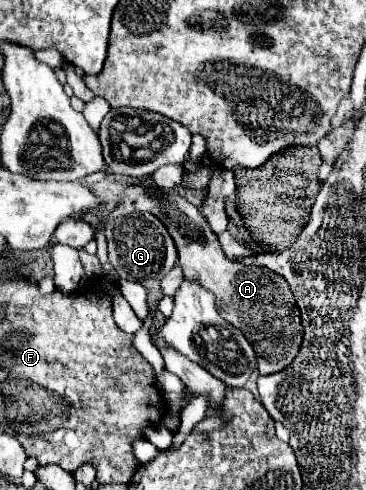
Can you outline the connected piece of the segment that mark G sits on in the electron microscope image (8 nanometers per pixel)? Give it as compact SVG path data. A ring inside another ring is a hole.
M134 212L124 218L116 218L104 226L104 236L108 244L108 258L114 266L116 274L124 280L140 282L148 290L148 312L158 312L158 302L162 298L160 280L172 270L172 266L178 260L178 252L174 246L174 240L170 238L168 230L162 226L162 222L152 216L150 212Z

